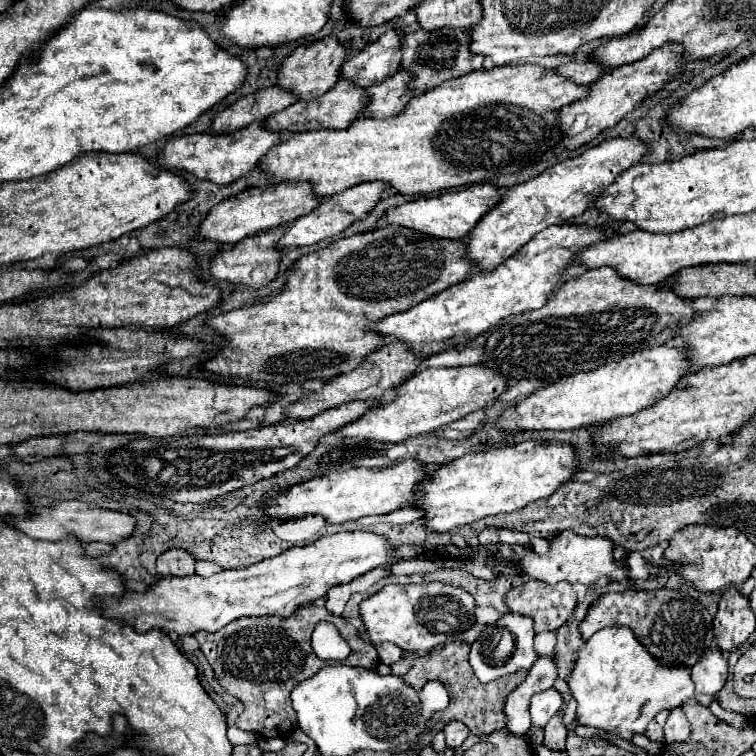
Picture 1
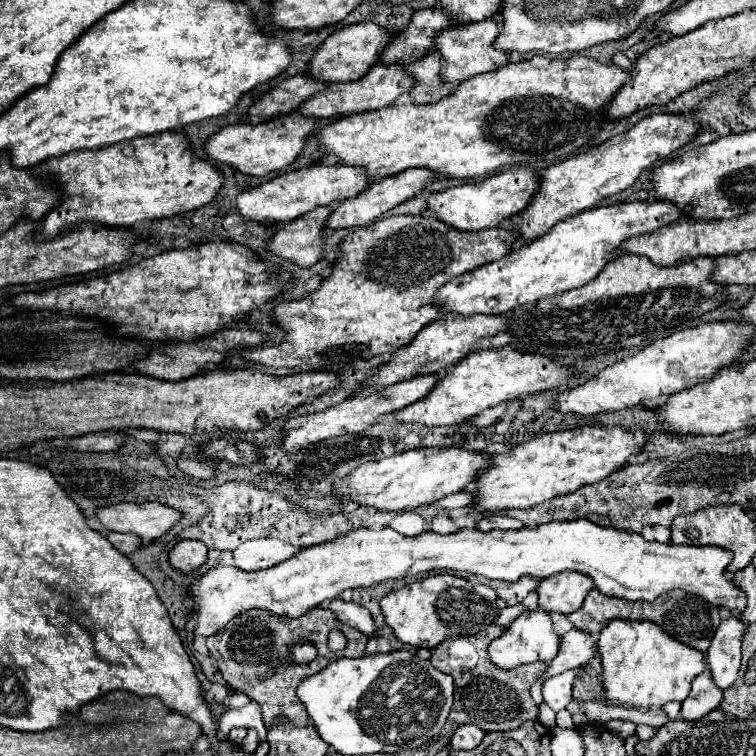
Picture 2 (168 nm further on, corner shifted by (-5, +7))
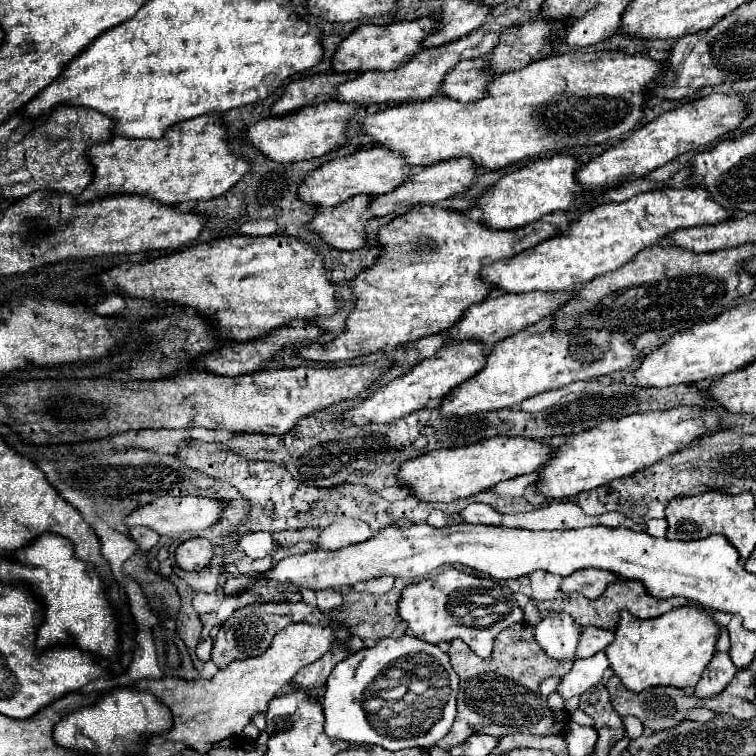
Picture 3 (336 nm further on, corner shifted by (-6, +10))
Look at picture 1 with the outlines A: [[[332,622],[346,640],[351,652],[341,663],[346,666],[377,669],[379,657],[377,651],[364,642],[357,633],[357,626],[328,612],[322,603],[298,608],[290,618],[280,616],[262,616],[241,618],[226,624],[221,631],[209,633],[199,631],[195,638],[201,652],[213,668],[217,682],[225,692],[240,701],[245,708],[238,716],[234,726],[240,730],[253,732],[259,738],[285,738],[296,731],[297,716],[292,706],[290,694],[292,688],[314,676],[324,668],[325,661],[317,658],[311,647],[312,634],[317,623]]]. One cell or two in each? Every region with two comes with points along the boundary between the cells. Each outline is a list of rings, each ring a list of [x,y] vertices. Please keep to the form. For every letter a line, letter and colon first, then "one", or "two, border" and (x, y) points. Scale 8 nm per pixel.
A: one

